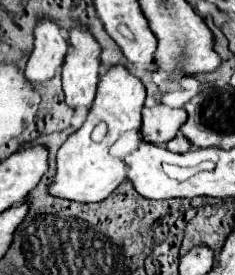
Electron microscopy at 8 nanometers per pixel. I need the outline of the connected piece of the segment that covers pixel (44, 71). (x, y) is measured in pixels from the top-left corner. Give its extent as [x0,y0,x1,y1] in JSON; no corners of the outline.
[26,16,68,82]

